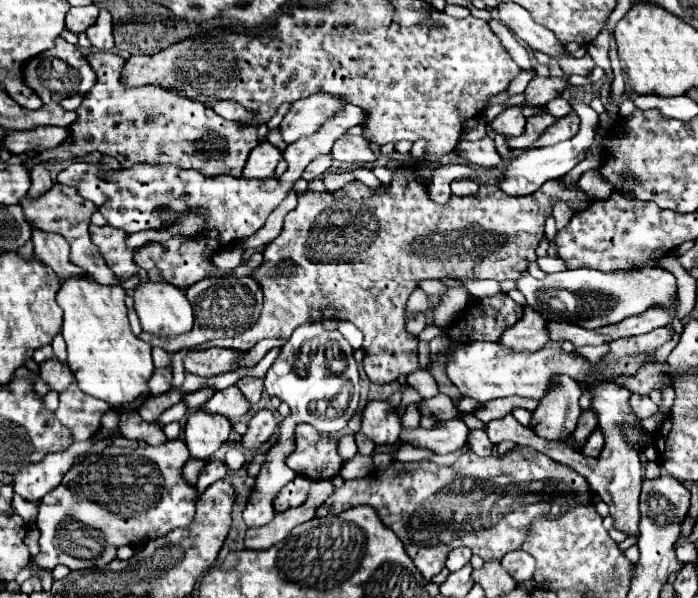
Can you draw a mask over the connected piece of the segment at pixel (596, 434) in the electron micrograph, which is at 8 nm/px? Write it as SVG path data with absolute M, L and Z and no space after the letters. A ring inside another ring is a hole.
M593 430L591 432L591 436L587 438L587 442L585 442L585 450L581 450L583 454L587 454L587 456L593 456L593 458L597 458L597 454L603 450L603 434L601 434L601 430Z

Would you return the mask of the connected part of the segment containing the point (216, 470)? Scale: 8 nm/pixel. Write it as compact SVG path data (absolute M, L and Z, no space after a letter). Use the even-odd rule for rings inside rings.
M211 458L207 462L207 466L203 468L203 472L199 474L199 480L197 480L197 488L199 490L205 490L209 484L223 479L227 474L228 468L225 463L219 459Z

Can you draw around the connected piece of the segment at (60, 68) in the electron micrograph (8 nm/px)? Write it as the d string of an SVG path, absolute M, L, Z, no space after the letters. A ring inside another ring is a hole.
M57 38L51 50L37 54L23 66L23 82L29 88L33 88L39 96L45 96L49 102L51 98L59 100L71 94L87 94L95 84L95 74L87 64L87 58L81 54L79 46L73 46L63 38Z

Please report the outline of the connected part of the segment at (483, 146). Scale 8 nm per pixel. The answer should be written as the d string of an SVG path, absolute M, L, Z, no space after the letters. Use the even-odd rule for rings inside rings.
M485 134L485 138L473 144L465 142L465 146L461 146L461 154L465 154L465 160L469 160L475 166L501 166L503 164L501 156L495 152L495 146L489 134Z

